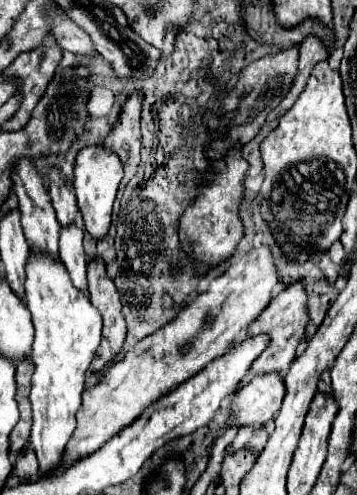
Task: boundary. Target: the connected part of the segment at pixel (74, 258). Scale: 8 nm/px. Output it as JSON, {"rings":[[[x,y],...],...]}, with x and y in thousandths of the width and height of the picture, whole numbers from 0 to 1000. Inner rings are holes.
{"rings":[[[204,453],[193,461],[171,461],[171,485],[165,485],[165,509],[171,525],[193,549],[199,570],[244,590],[244,517],[232,505],[232,465],[227,457]]]}

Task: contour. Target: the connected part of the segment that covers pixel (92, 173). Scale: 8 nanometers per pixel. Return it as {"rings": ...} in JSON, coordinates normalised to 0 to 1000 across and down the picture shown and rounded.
{"rings":[[[249,295],[216,311],[204,380],[216,392],[216,412],[221,412],[221,424],[232,436],[238,465],[272,489],[300,477],[300,465],[311,457],[311,420],[322,408],[322,392],[328,392],[328,376],[333,376],[339,360],[345,360],[345,335],[311,303],[294,303],[283,295]]]}

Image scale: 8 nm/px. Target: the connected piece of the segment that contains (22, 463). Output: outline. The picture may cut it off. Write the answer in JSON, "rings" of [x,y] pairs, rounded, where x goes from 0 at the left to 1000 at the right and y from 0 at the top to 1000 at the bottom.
{"rings":[[[76,905],[70,917],[59,917],[48,925],[48,937],[42,937],[42,949],[53,966],[87,966],[104,958],[104,925],[92,917],[92,905]]]}

